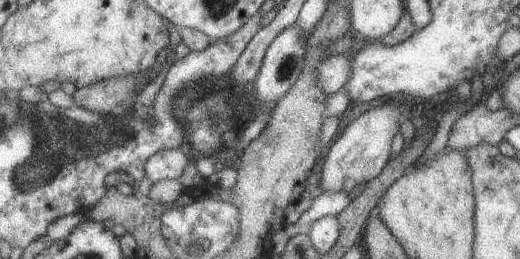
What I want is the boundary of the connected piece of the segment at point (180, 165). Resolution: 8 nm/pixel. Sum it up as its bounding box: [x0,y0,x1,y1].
[145,149,193,184]

